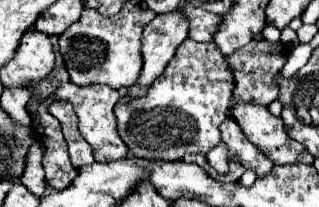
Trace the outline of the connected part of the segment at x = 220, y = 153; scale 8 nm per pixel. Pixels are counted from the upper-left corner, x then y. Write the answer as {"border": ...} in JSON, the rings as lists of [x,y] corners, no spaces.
{"border":[[[220,142],[218,146],[214,146],[214,150],[210,150],[206,154],[210,166],[214,166],[214,170],[218,174],[226,174],[226,150],[228,150],[228,146],[224,142]]]}

